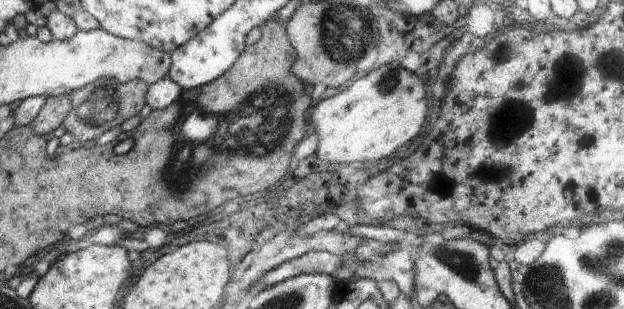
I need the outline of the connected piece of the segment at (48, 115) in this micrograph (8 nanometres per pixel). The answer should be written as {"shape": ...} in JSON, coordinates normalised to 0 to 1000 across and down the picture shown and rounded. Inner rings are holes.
{"shape":[[[109,307],[79,314],[61,362],[61,375],[48,401],[51,427],[59,437],[80,434],[103,395],[112,350],[114,330]]]}

